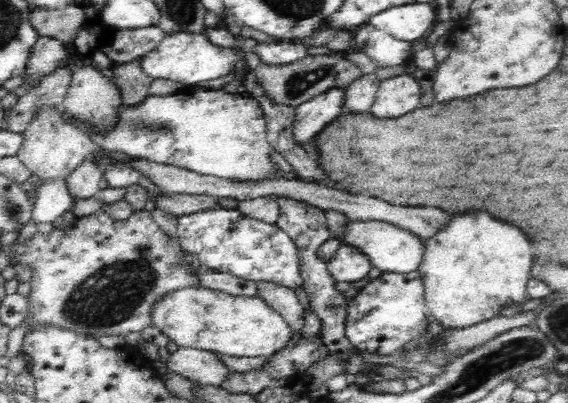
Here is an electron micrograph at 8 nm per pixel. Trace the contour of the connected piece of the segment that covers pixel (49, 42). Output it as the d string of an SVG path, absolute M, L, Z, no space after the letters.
M40 36L31 51L27 76L49 76L67 58L67 48L60 40Z

